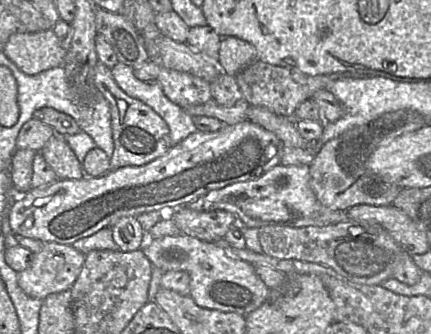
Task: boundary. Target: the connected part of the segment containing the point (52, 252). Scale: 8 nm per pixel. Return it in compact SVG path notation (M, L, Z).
M44 242L40 252L34 254L30 266L17 273L18 284L30 297L43 300L48 295L71 289L78 278L86 255L72 245L56 242Z

